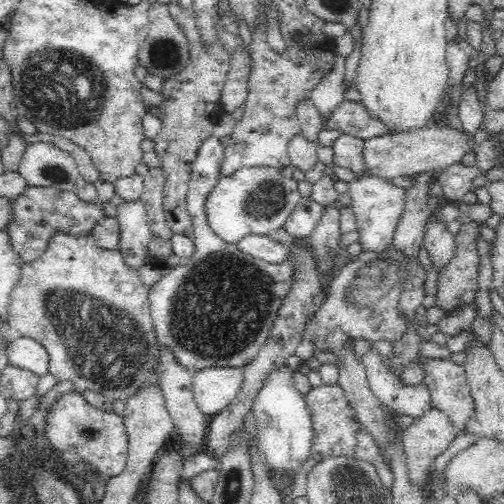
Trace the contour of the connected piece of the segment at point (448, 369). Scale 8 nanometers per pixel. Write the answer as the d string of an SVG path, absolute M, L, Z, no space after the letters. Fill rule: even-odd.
M420 353L413 359L424 371L422 383L428 389L433 406L439 408L449 419L455 428L464 428L468 418L474 417L475 404L471 395L471 388L467 379L465 365L463 363L440 358L425 357Z

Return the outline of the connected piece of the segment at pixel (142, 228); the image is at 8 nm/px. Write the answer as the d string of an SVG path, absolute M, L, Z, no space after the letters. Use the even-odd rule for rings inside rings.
M122 199L118 206L117 218L120 222L120 240L117 249L122 253L123 261L128 266L139 269L145 264L147 247L154 237L142 199L133 201Z

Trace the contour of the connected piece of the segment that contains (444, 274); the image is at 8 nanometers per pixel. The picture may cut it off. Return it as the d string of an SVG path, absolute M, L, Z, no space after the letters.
M468 222L459 228L455 236L456 250L454 256L450 258L450 262L440 268L437 277L437 290L433 306L443 310L444 314L455 312L460 304L474 303L477 295L478 284L478 251L476 250L476 238L478 235L478 224L476 222Z

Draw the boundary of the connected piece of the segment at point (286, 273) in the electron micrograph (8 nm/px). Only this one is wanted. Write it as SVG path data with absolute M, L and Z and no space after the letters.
M211 135L201 143L201 146L198 148L196 159L193 162L189 182L189 192L186 197L186 205L188 205L188 213L190 213L190 217L192 217L192 223L194 223L193 243L195 244L195 252L191 257L187 257L183 264L177 266L174 269L170 269L168 274L155 282L153 285L147 287L149 296L149 309L151 310L151 317L153 318L153 327L155 328L157 344L159 344L160 347L168 347L168 349L174 353L174 359L176 359L178 363L182 364L182 366L185 366L186 370L189 370L192 375L194 372L196 372L196 370L202 370L202 368L206 368L206 366L244 367L244 364L248 364L250 360L254 360L254 358L259 354L259 351L262 349L263 344L268 340L272 325L274 324L275 318L278 314L278 309L280 308L284 297L288 294L288 291L292 286L295 273L292 257L293 252L297 251L298 249L304 249L304 251L308 251L308 253L312 255L312 259L317 262L317 258L315 258L315 248L313 248L311 242L309 242L309 237L294 238L291 240L290 243L286 244L286 249L288 249L286 260L284 260L284 262L280 262L280 264L272 264L270 262L266 262L265 260L244 254L244 252L240 251L240 249L236 247L236 244L222 241L222 239L220 239L220 237L218 237L218 235L216 235L216 233L210 229L205 212L205 204L208 193L216 186L218 181L218 172L220 172L220 164L223 160L223 153L224 145L222 145L222 142L220 142L218 138L215 138Z

